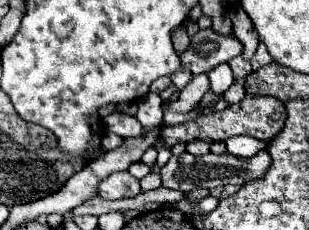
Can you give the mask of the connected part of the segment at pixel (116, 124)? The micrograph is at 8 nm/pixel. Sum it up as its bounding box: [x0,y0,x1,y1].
[105,111,143,139]

